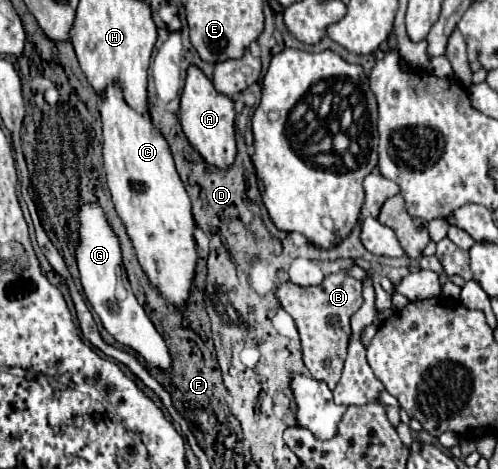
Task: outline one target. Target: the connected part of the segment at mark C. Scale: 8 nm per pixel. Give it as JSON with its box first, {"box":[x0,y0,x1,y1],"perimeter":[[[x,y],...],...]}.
{"box":[100,85,198,309],"perimeter":[[[108,85],[100,93],[100,119],[102,119],[102,143],[104,143],[104,169],[108,177],[108,189],[112,193],[112,201],[116,207],[116,213],[126,225],[126,231],[134,243],[134,249],[138,253],[138,261],[148,275],[150,283],[160,291],[160,295],[176,305],[178,309],[184,309],[190,293],[190,285],[194,279],[194,269],[198,261],[196,253],[196,241],[192,235],[194,229],[194,217],[190,211],[190,197],[182,185],[182,179],[174,167],[174,159],[168,147],[168,141],[164,135],[156,129],[156,125],[146,117],[136,113],[122,95],[122,89],[118,85]]]}

